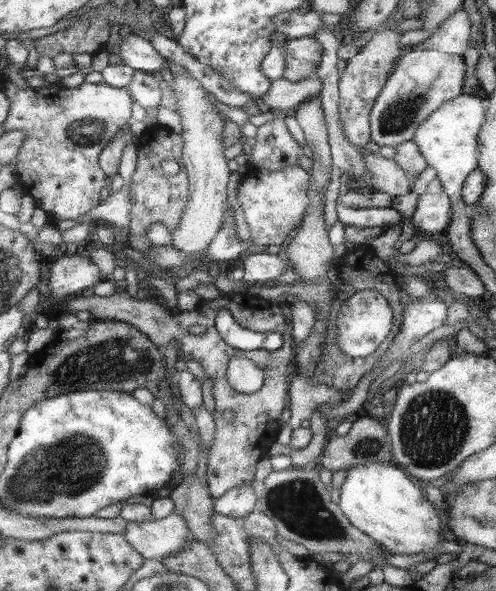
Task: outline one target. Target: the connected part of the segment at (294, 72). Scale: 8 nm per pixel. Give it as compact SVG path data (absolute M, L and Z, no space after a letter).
M314 36L289 39L286 43L287 70L283 78L291 82L301 82L307 80L311 74L316 74L322 52L321 43Z

